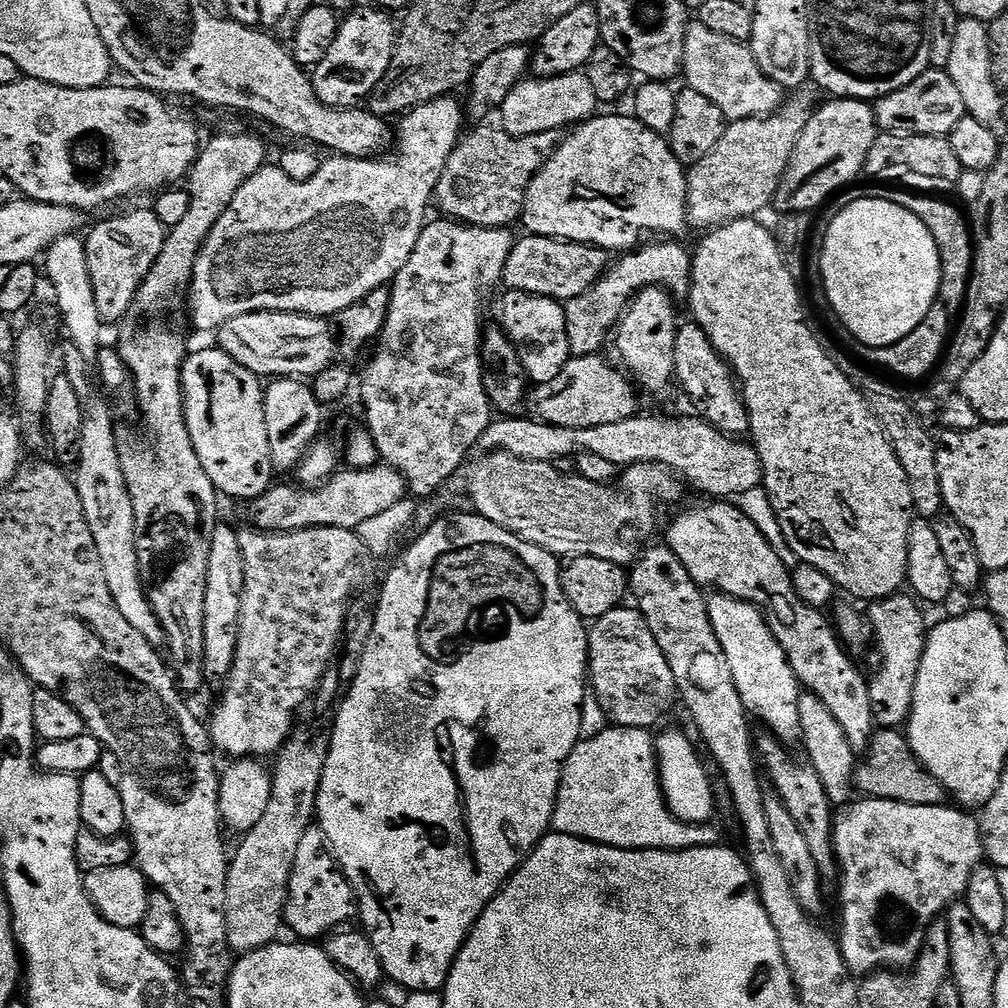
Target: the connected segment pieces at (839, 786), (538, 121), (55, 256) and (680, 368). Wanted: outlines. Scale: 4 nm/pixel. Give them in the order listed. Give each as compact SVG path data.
M801 695L798 702L798 714L800 715L802 745L804 744L805 750L808 751L807 763L812 765L818 778L822 778L822 786L833 805L847 805L853 799L858 753L850 746L846 734L842 731L842 726L838 726L838 718L834 718L834 714L826 710L826 702L822 702L817 696Z
M567 72L561 76L525 78L500 103L499 123L511 136L529 136L539 132L555 132L563 129L563 124L576 126L585 119L584 107L594 100L592 83L583 72Z
M79 235L55 240L48 247L43 264L45 263L44 268L48 271L48 280L52 283L52 290L56 294L60 320L68 331L67 339L74 346L78 346L82 358L94 362L102 347L100 335L106 332L106 325L101 322L98 305L94 302L94 286L90 282L90 266L84 245L85 241Z
M695 322L681 323L674 338L674 377L682 391L688 395L695 411L718 430L728 436L743 437L748 432L748 411L744 405L744 397L738 387L738 381L728 366L727 360L712 345L704 329Z

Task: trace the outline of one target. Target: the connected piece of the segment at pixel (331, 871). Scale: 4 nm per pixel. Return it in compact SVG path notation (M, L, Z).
M310 827L298 842L298 854L294 854L294 866L290 870L288 883L288 904L284 907L284 924L297 932L304 942L316 942L339 929L347 920L358 916L358 897L355 888L344 877L340 863L328 844L323 830Z

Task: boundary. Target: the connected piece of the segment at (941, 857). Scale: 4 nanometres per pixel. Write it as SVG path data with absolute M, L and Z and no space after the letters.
M860 798L860 801L858 800L849 803L841 811L845 812L841 816L839 813L835 817L832 825L832 844L836 848L838 881L840 880L840 936L838 935L840 952L843 954L846 966L851 972L857 977L863 978L881 970L911 969L916 959L925 951L924 935L927 934L928 927L935 922L936 915L940 911L941 915L963 897L964 891L970 886L970 878L976 873L976 869L981 867L985 854L980 837L980 821L975 815L965 811L963 807L951 806L952 808L948 808L947 803L935 804L934 806L914 806L893 800L874 800L871 798Z

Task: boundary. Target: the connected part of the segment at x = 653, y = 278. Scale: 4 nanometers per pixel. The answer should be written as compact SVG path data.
M680 242L648 244L619 257L602 279L589 288L585 296L564 304L566 332L570 334L573 356L590 356L601 351L604 339L613 335L629 304L645 286L663 286L673 297L684 298L692 287L693 253L687 252Z

